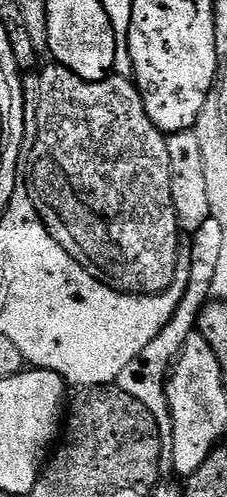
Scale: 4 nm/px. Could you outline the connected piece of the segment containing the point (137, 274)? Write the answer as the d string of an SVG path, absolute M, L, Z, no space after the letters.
M48 63L44 70L39 70L40 94L38 95L38 115L36 116L36 138L27 150L26 160L22 165L22 173L28 176L26 188L30 199L34 199L34 207L42 219L42 223L50 231L50 235L74 258L77 263L94 279L98 279L106 287L117 289L119 293L135 293L138 297L152 297L156 293L164 293L174 283L176 268L182 259L180 253L180 237L182 230L178 223L178 215L174 211L174 191L170 187L170 151L168 137L146 115L144 100L140 90L129 78L110 75L105 81L84 81L74 75L66 67Z

